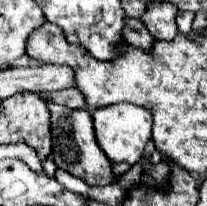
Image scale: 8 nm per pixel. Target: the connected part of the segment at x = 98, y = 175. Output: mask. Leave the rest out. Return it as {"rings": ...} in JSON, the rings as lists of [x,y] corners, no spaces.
{"rings":[[[47,103],[51,111],[51,131],[53,131],[53,159],[57,169],[63,169],[79,179],[83,179],[87,185],[111,185],[115,183],[115,175],[111,171],[111,161],[105,157],[105,153],[99,149],[95,141],[93,121],[91,113],[87,109],[75,111],[63,105]]]}

